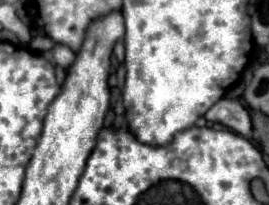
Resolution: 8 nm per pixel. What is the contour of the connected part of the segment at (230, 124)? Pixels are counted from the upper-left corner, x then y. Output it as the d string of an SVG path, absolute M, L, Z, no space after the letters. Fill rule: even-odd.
M221 98L219 102L215 102L211 106L211 110L205 114L205 118L209 122L217 122L223 124L227 128L231 128L233 132L249 138L251 136L251 118L247 108L239 102L239 100L231 100L231 98Z

